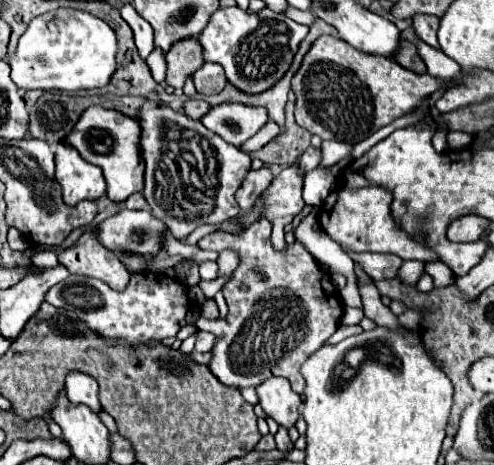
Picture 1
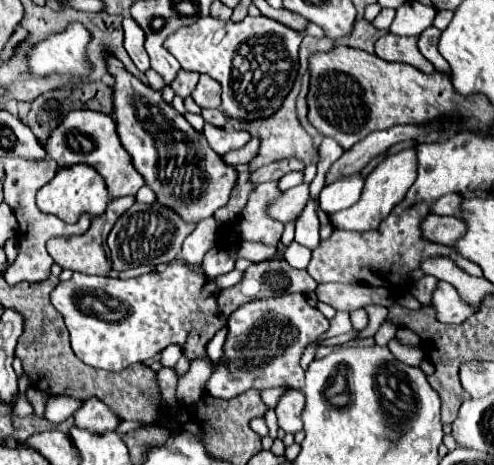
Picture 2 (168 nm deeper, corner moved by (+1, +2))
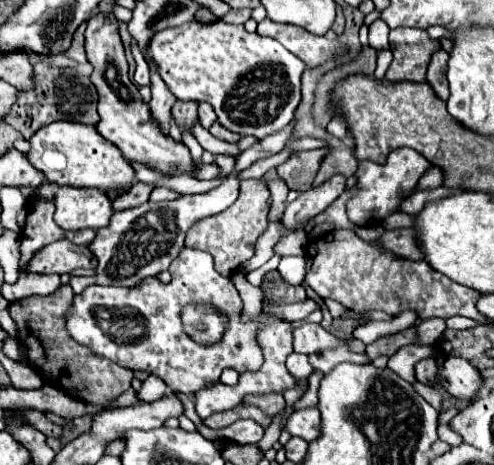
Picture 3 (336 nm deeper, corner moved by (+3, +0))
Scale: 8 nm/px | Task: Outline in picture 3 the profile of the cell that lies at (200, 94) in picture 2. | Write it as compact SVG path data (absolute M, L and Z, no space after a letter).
M199 103L199 121L201 121L201 125L203 127L211 127L211 123L217 119L217 115L215 115L215 111L213 111L213 107L209 105L209 103Z

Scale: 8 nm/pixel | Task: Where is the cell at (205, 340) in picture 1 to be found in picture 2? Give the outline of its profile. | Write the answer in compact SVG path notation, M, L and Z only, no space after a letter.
M197 359L191 363L191 369L177 381L177 399L183 405L197 403L205 393L205 383L211 375L211 361Z

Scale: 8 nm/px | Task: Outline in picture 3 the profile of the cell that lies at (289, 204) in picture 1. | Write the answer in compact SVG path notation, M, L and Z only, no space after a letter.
M259 179L241 181L237 201L223 213L197 223L197 227L193 227L193 231L189 231L189 235L185 237L185 245L211 253L215 259L215 269L227 277L231 271L241 267L243 261L255 255L255 243L267 231L267 213L269 213L267 199L269 191L263 181Z

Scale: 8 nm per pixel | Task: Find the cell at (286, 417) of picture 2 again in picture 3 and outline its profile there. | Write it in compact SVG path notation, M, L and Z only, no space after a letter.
M317 407L313 409L299 409L293 411L285 423L285 431L289 431L291 435L297 435L301 439L305 439L307 443L311 443L313 439L319 437L319 411Z

